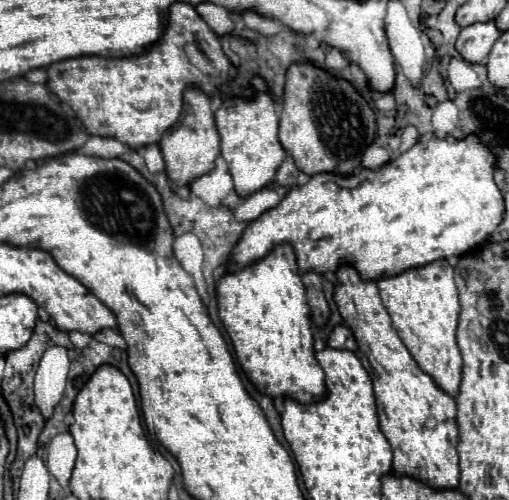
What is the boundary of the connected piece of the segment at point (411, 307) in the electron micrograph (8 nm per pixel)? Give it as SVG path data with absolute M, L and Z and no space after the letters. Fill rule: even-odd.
M438 259L424 267L414 267L394 277L384 277L376 285L382 303L390 313L392 327L396 329L420 369L428 373L440 389L456 397L462 379L462 357L456 345L460 305L452 265L446 259Z

